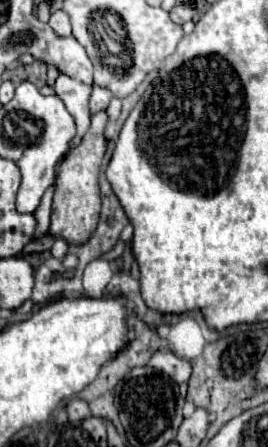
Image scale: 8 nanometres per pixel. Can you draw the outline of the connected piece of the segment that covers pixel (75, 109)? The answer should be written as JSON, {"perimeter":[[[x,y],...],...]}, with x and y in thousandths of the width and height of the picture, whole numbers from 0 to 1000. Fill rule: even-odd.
{"perimeter":[[[224,166],[209,188],[201,188],[201,201],[239,224],[254,251],[276,260],[284,282],[291,282],[291,300],[261,322],[261,331],[269,331],[306,313],[306,304],[313,304],[313,295],[328,291],[328,277],[336,277],[336,251],[328,251],[336,192],[313,188],[313,183],[291,183],[291,179],[276,179],[246,166]]]}

